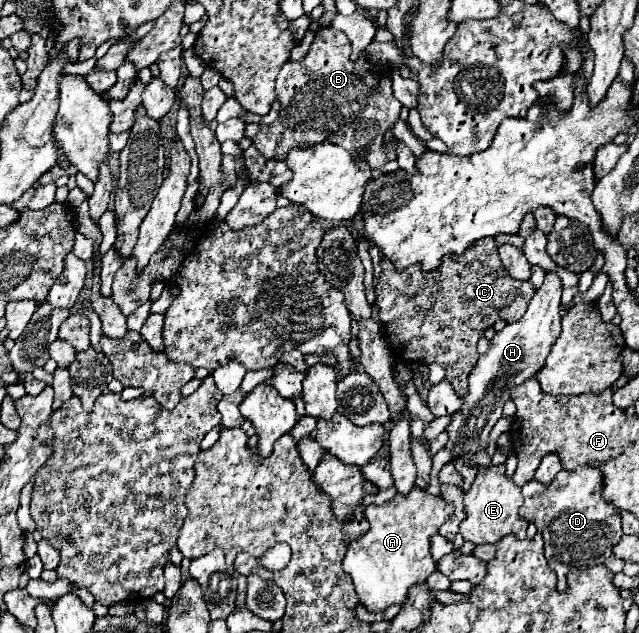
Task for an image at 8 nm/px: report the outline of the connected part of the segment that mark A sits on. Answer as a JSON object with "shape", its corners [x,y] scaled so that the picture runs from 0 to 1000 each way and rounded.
{"shape":[[[648,769],[638,782],[620,782],[604,798],[576,798],[570,817],[579,826],[579,839],[545,861],[538,880],[538,902],[551,912],[563,953],[582,965],[604,965],[610,956],[632,953],[645,924],[664,921],[682,899],[682,886],[673,877],[673,848],[707,814],[710,801],[692,785],[679,785],[657,769]]]}

